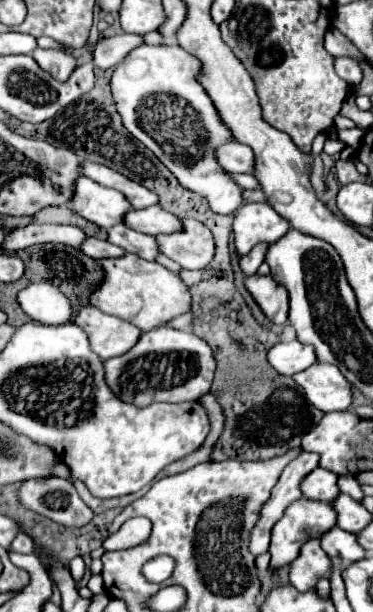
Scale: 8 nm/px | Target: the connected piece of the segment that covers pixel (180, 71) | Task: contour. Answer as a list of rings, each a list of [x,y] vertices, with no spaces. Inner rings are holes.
[[[141,44],[127,54],[111,76],[111,92],[123,126],[145,144],[189,190],[201,192],[211,210],[229,216],[241,206],[241,188],[215,162],[213,150],[231,140],[205,90],[195,82],[199,62],[177,44]]]

